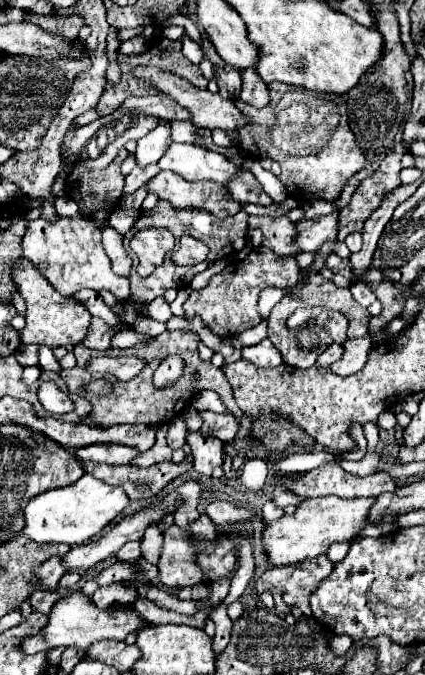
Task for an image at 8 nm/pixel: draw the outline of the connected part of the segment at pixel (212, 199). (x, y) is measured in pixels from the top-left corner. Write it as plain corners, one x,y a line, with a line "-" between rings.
159,172
151,182
149,190
159,198
171,202
177,208
199,208
211,212
217,220
233,216
241,210
231,192
223,184
215,182
187,182
179,174

